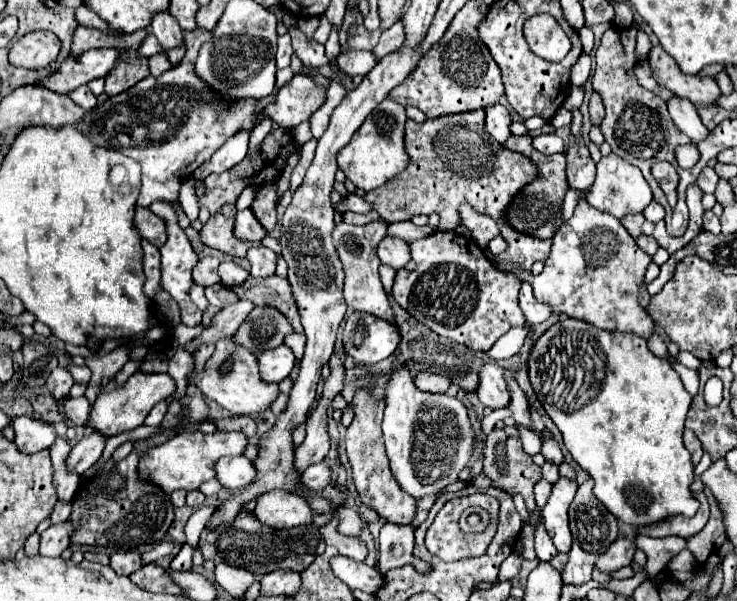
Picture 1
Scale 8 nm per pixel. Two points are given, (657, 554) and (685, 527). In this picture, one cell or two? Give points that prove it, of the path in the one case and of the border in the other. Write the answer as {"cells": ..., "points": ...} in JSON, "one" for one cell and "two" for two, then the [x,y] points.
{"cells":"two","points":[[639,534],[656,538],[679,536],[687,539]]}

